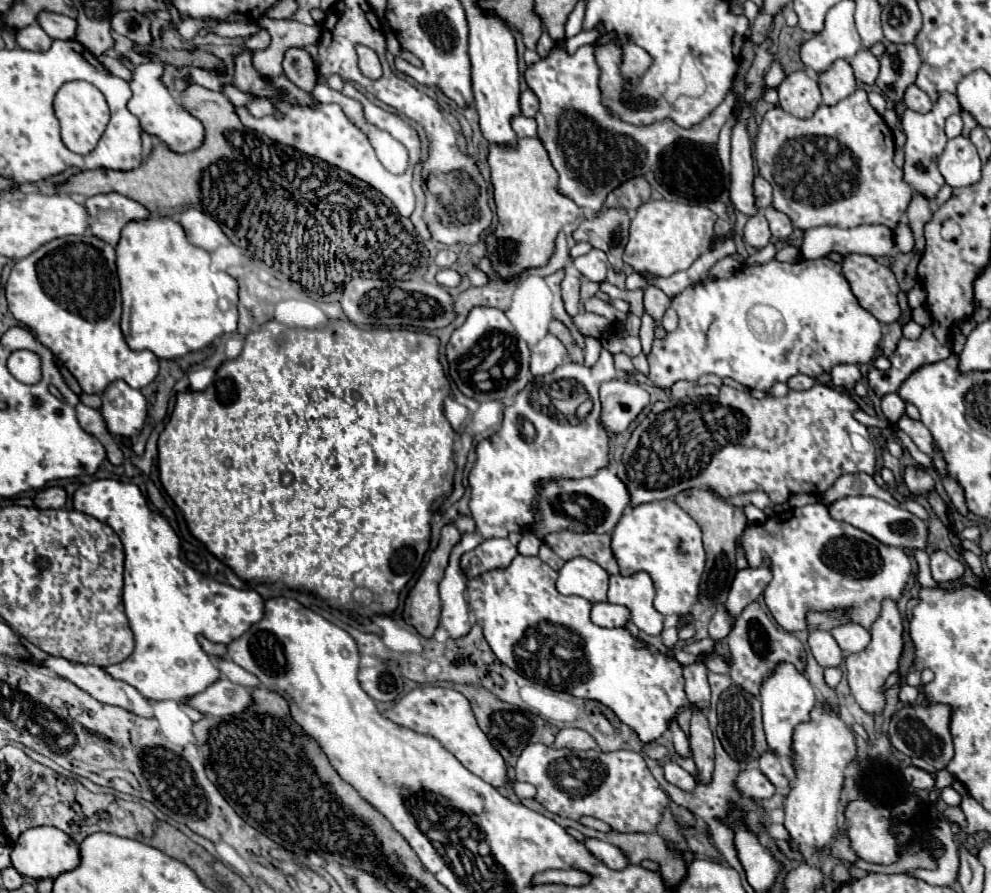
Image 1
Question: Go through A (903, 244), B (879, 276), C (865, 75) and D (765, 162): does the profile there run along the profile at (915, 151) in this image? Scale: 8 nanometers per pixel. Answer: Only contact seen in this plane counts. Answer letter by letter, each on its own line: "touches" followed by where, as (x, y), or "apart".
A: apart
B: apart
C: apart
D: touches (906, 181)

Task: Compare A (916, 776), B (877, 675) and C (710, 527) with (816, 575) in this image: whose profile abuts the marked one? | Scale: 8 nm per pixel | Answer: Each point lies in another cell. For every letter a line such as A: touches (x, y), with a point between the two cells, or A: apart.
A: apart
B: touches (881, 609)
C: touches (742, 533)

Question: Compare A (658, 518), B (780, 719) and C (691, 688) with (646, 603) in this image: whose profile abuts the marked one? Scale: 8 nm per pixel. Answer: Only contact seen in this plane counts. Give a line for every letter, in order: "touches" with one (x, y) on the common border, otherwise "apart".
A: touches (653, 588)
B: apart
C: apart

